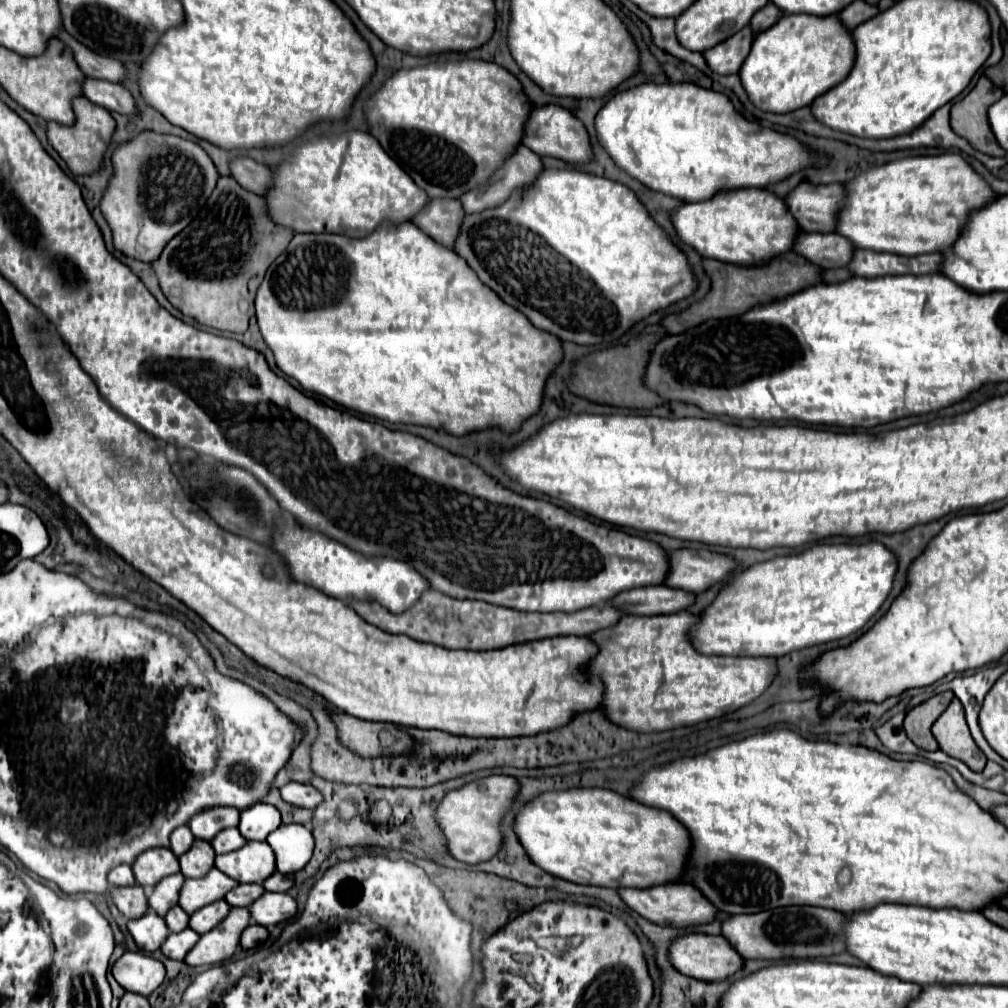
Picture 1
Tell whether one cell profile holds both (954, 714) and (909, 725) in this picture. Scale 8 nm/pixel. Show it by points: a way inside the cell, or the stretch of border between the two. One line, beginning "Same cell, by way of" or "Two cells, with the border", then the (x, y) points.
Two cells, with the border (939, 749), (938, 741), (934, 738), (931, 729), (955, 697)

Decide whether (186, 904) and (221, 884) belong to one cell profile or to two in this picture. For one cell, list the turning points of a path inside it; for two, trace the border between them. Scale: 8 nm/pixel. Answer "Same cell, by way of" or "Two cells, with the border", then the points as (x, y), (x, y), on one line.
Same cell, by way of (188, 904), (199, 892), (217, 878)

